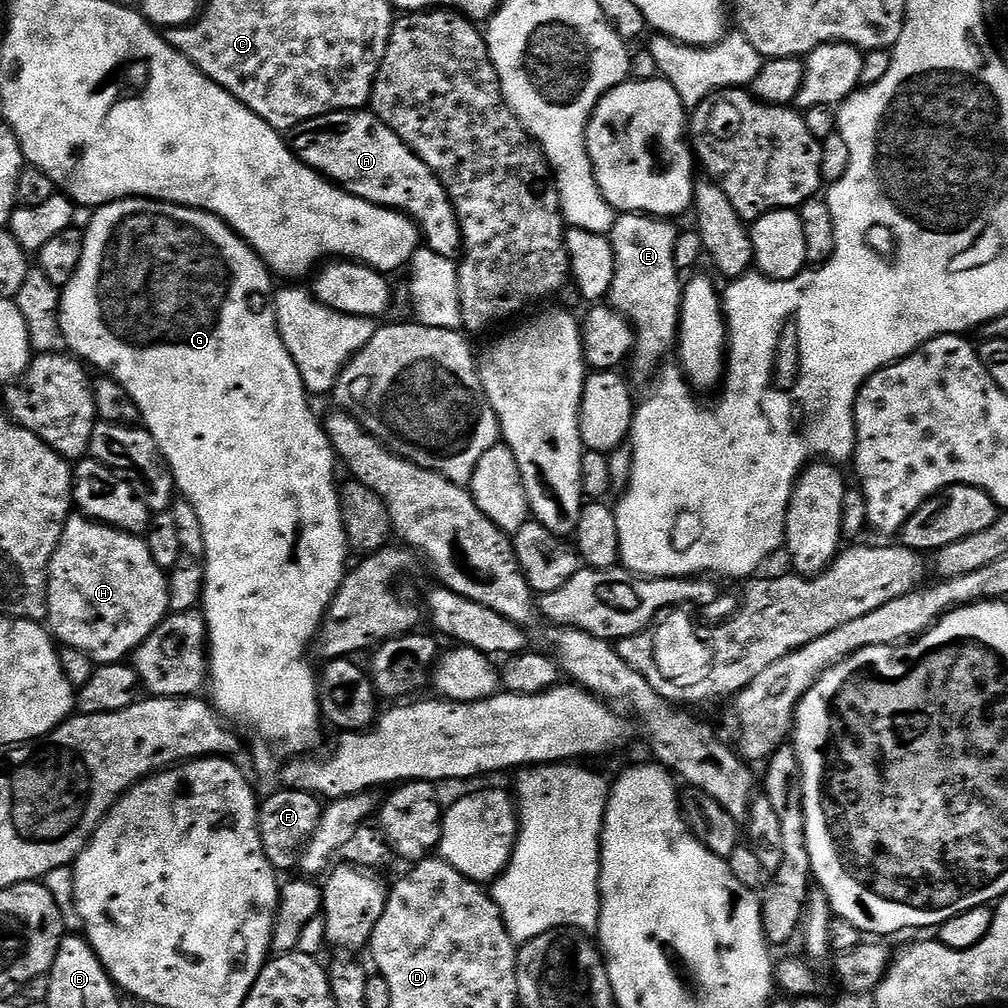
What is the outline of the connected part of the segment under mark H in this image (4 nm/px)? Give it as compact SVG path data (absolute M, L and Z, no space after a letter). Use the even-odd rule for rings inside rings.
M73 514L69 516L66 526L62 530L62 538L50 558L50 566L48 567L48 618L46 624L50 629L51 635L55 637L63 647L82 650L82 654L90 657L97 666L101 664L118 664L125 658L131 657L136 647L163 622L164 617L169 615L169 612L167 575L160 569L158 562L154 562L154 557L150 555L150 546L146 546L143 538L130 532L123 532L117 528L112 528L108 524L100 524L96 520L88 519L88 517L83 514Z

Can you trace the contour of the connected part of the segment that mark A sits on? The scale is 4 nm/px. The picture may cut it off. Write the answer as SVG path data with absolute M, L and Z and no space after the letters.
M331 112L302 122L298 127L291 129L290 147L303 164L310 166L321 176L328 177L333 184L339 184L350 194L371 204L405 213L409 220L415 222L421 237L426 241L426 247L434 250L434 254L442 254L442 258L447 260L456 260L461 255L464 235L452 200L448 197L448 191L444 189L440 179L428 169L426 162L415 156L410 146L406 146L406 142L402 142L402 138L398 138L398 134L394 134L394 130L386 126L386 122L379 120L375 112Z

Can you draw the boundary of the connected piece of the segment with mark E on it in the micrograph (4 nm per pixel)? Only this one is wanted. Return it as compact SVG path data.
M647 214L617 215L610 239L614 250L616 274L607 299L611 307L632 323L636 347L632 349L630 365L640 376L659 373L664 360L673 355L680 330L680 302L684 299L681 269L674 260L678 235L673 221Z

